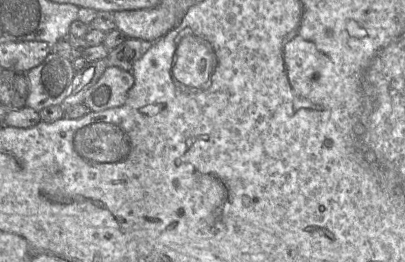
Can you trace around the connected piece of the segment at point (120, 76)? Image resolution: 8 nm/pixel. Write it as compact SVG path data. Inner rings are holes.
M108 66L98 81L86 92L83 104L91 111L103 111L126 102L128 92L134 85L131 71Z

